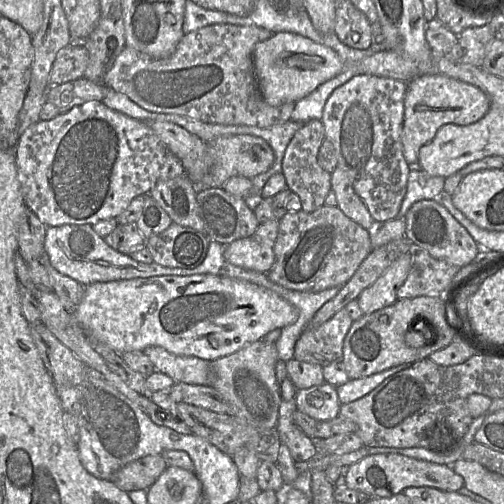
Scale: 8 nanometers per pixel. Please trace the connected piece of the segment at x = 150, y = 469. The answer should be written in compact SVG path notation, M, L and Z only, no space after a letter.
M149 455L122 466L110 481L126 493L147 490L167 467L162 455Z

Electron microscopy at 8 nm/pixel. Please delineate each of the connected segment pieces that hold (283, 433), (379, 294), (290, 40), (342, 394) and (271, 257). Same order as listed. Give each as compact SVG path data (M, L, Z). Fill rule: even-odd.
M282 400L276 431L279 438L289 449L296 463L305 463L319 455L318 443L307 436L295 423L294 413L297 410L294 402Z
M410 253L401 255L372 285L361 292L357 301L364 314L371 314L397 301L397 291L406 280L410 265Z
M290 32L275 33L268 40L256 44L253 63L260 92L272 106L298 102L340 74L344 67L342 59L333 49Z
M413 363L400 364L382 372L372 374L368 377L349 380L345 384L337 387L340 403L342 405L348 404L366 396L377 386L379 386L385 379L403 369L408 368L412 364Z
M252 236L227 245L225 258L235 266L268 273L275 262L275 253L273 247L262 244Z

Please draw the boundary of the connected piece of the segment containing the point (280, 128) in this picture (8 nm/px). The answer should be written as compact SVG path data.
M289 120L283 124L266 128L255 126L247 126L245 129L237 128L237 133L259 137L271 146L274 151L275 159L272 166L268 169L268 172L270 172L270 175L274 175L279 172L282 173L282 161L285 150L302 124L302 122Z

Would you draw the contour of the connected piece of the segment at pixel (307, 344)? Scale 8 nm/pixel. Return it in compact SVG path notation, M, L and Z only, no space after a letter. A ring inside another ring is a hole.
M345 308L316 328L306 328L295 345L294 358L326 366L341 362L344 339L353 324Z

